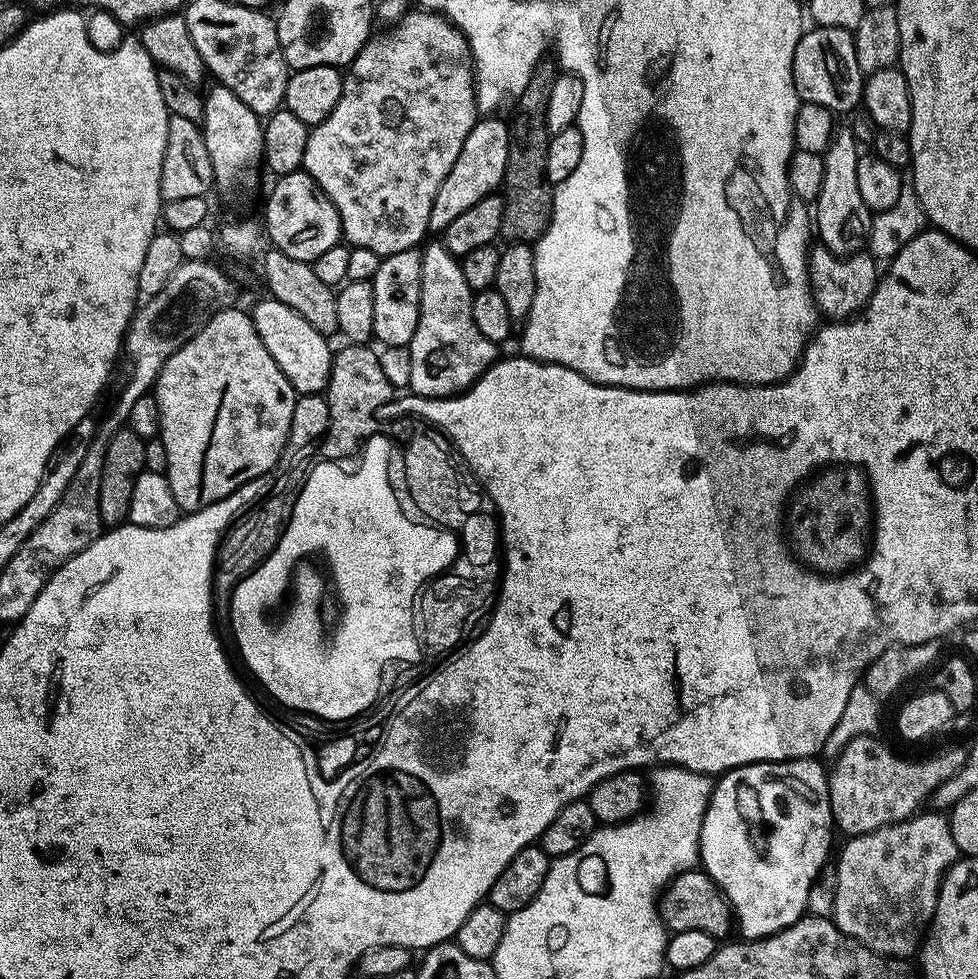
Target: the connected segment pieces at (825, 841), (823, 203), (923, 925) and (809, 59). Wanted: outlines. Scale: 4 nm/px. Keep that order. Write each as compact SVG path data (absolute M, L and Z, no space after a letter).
M805 758L803 760L767 760L764 764L747 764L741 768L732 768L723 773L715 781L712 797L706 806L706 814L702 818L700 831L700 864L704 873L720 887L720 893L728 901L732 909L732 919L735 927L740 928L739 935L750 940L759 940L782 931L786 926L794 926L808 912L808 898L813 884L817 883L820 871L828 860L828 847L832 844L832 807L828 793L828 773L825 765L819 764L819 759Z
M840 130L833 135L830 145L822 155L824 173L822 190L814 201L814 232L815 235L816 232L820 235L819 243L830 249L835 256L854 256L868 247L874 215L858 190L858 162L862 152L861 149L856 149L855 138Z
M924 810L900 824L891 824L889 828L879 828L870 834L853 836L847 843L840 852L834 877L836 893L831 919L836 928L883 956L915 957L928 931L928 925L932 923L932 916L936 913L940 883L944 880L945 872L958 859L948 816L940 810Z
M809 27L801 35L794 50L792 77L796 94L803 103L817 103L833 114L861 107L866 76L858 66L858 54L854 54L854 38L847 28Z

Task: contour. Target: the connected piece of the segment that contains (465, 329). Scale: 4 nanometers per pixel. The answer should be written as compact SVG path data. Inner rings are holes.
M443 242L427 244L420 253L418 330L414 330L414 338L407 347L410 354L408 388L418 396L454 396L470 387L490 365L496 363L498 348L482 338L478 326L474 326L474 293L470 286L466 286L459 259L446 250Z

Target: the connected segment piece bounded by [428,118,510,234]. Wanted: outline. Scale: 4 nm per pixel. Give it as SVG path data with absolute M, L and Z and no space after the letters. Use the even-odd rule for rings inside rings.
M500 118L477 119L470 134L466 134L466 142L462 142L462 154L458 154L458 162L454 162L454 166L450 166L450 174L446 174L442 186L438 186L438 194L434 194L434 206L430 206L428 227L433 233L443 233L444 228L450 226L450 222L454 222L454 218L458 218L458 214L470 210L470 206L474 206L474 202L482 202L482 198L493 195L503 185L510 128L505 121L503 124L502 121L496 119Z

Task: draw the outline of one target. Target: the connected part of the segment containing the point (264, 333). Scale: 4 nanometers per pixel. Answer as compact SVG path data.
M263 298L250 308L254 322L254 330L258 330L258 338L262 338L262 346L270 350L270 358L278 362L278 370L286 374L290 386L302 396L315 392L323 393L328 387L328 379L332 373L334 348L331 348L329 337L323 336L302 314L290 310L290 306L271 298Z

